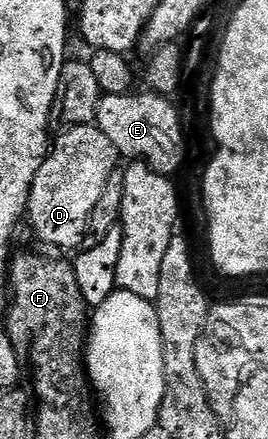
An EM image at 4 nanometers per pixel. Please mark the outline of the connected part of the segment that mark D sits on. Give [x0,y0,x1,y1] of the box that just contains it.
[27,124,119,252]

